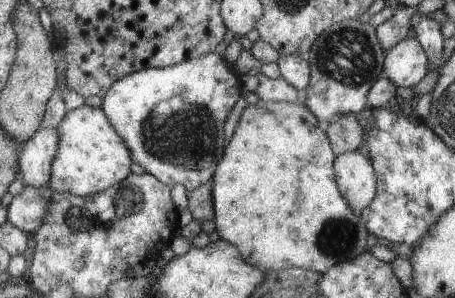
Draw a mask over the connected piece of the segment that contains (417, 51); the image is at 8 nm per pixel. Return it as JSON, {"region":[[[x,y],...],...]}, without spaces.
{"region":[[[410,33],[384,54],[382,76],[395,87],[411,89],[428,72],[428,55],[419,44]]]}

